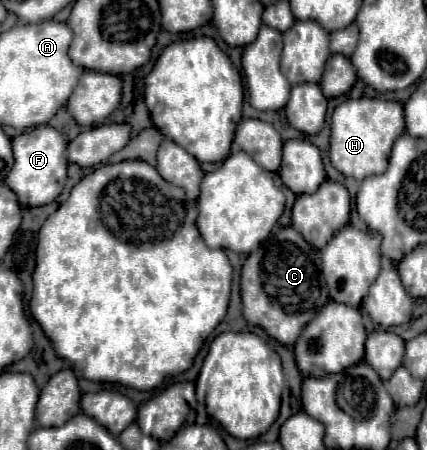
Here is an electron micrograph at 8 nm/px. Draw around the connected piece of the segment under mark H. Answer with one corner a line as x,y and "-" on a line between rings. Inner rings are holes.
372,97
346,99
332,113
330,125
330,161
332,165
352,179
366,179
386,171
386,161
390,157
392,143
404,133
402,103
382,101

